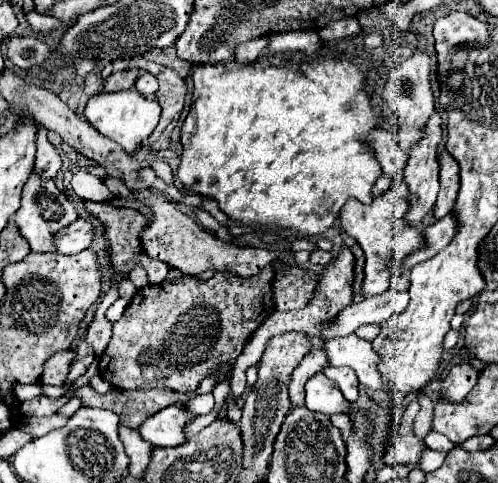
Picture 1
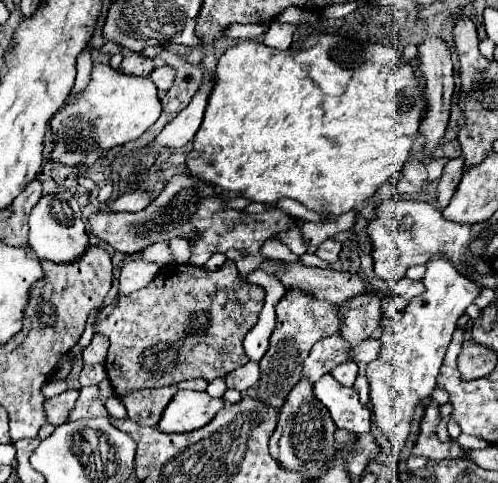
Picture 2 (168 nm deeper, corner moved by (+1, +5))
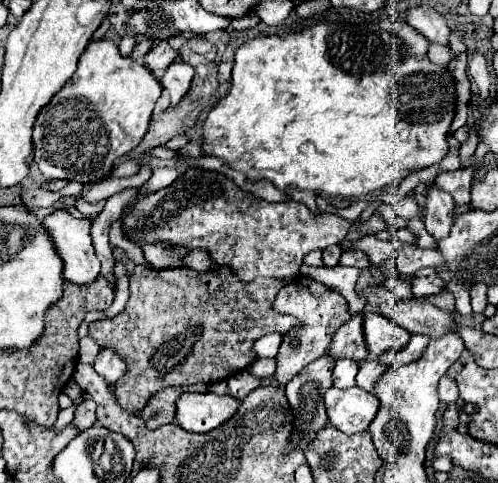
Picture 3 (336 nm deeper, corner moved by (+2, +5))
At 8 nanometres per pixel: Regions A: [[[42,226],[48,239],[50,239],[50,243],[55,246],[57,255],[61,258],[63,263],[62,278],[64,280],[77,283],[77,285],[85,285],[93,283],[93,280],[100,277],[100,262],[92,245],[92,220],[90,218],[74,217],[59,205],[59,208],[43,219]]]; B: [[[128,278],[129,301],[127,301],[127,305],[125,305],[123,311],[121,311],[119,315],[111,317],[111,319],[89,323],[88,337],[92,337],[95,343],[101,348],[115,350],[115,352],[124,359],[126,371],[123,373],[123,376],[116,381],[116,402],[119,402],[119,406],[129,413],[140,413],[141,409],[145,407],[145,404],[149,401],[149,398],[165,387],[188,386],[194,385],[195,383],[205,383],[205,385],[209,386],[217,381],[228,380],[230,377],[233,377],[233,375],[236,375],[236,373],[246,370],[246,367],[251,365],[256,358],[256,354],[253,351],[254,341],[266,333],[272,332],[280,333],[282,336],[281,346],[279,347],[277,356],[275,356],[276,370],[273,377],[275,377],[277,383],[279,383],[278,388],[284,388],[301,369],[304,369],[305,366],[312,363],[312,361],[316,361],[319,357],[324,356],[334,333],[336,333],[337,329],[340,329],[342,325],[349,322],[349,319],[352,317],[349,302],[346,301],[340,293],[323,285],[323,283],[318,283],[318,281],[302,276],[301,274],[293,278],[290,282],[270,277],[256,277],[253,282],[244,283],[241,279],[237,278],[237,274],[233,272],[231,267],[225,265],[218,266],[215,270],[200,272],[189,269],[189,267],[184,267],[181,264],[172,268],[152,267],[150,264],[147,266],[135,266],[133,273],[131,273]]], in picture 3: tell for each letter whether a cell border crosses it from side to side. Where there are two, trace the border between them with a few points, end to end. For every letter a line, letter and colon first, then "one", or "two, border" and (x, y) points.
A: one
B: two, border (285, 281), (276, 293), (271, 307), (293, 316), (297, 324), (281, 335)

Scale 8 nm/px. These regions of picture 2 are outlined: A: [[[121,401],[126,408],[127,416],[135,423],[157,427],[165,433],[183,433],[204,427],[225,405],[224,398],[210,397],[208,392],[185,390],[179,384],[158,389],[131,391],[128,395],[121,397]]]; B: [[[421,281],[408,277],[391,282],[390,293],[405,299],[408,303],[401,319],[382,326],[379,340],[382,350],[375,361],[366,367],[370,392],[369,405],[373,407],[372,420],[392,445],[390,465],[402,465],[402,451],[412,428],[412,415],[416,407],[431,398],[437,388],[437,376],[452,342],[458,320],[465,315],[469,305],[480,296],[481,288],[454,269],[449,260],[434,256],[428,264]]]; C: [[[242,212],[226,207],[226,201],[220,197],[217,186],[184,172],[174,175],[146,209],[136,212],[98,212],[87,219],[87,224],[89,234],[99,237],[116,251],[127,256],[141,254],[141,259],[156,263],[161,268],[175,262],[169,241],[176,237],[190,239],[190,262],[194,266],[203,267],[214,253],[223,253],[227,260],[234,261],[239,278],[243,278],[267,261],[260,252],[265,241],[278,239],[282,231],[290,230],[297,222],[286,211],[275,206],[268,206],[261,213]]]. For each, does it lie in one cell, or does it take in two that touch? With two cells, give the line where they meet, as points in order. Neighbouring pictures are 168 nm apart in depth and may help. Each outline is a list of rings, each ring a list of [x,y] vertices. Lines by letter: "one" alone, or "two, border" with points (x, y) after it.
A: two, border (180, 387), (163, 409), (157, 426)
B: two, border (422, 280), (424, 290), (409, 302)
C: two, border (168, 242), (160, 240), (150, 244), (141, 254)

